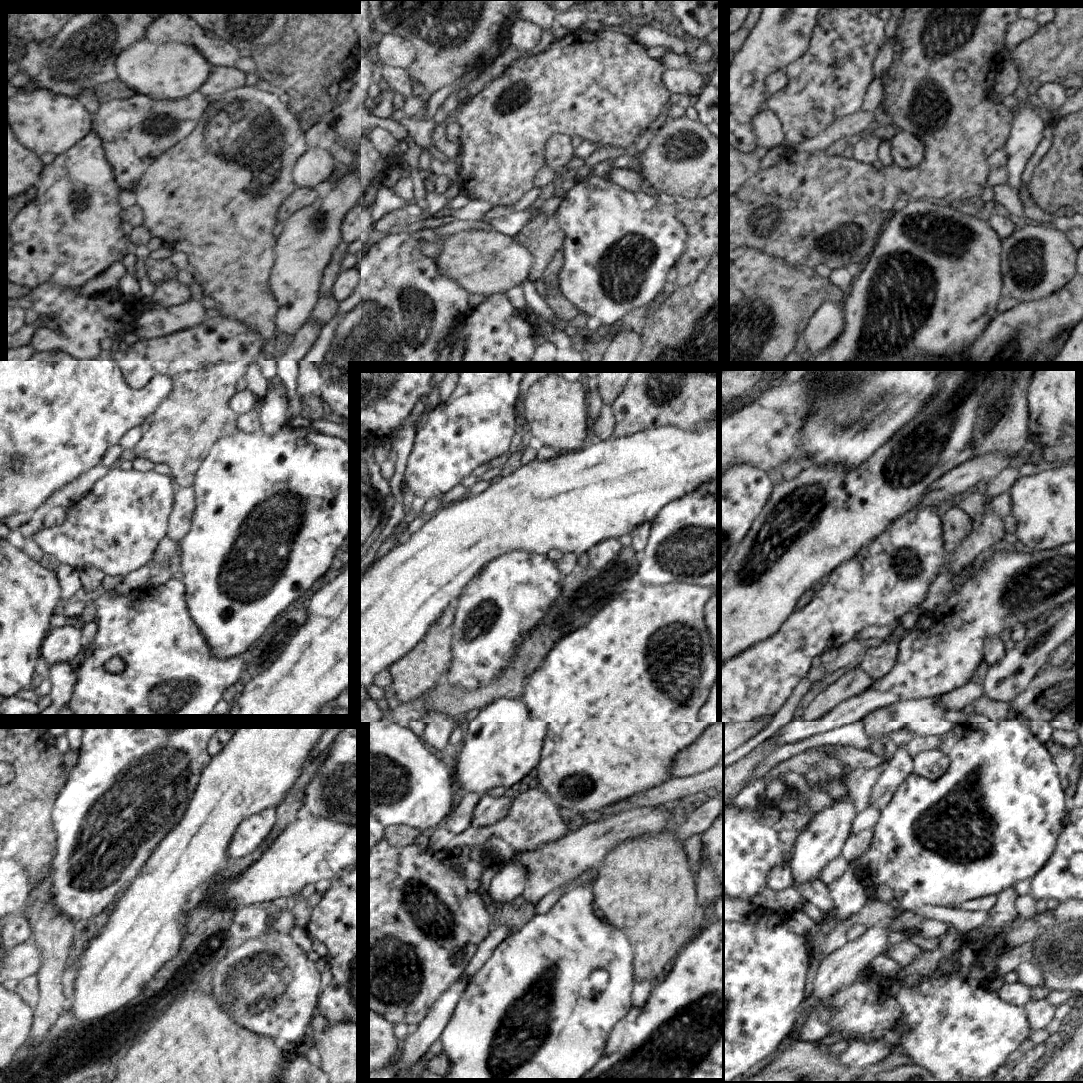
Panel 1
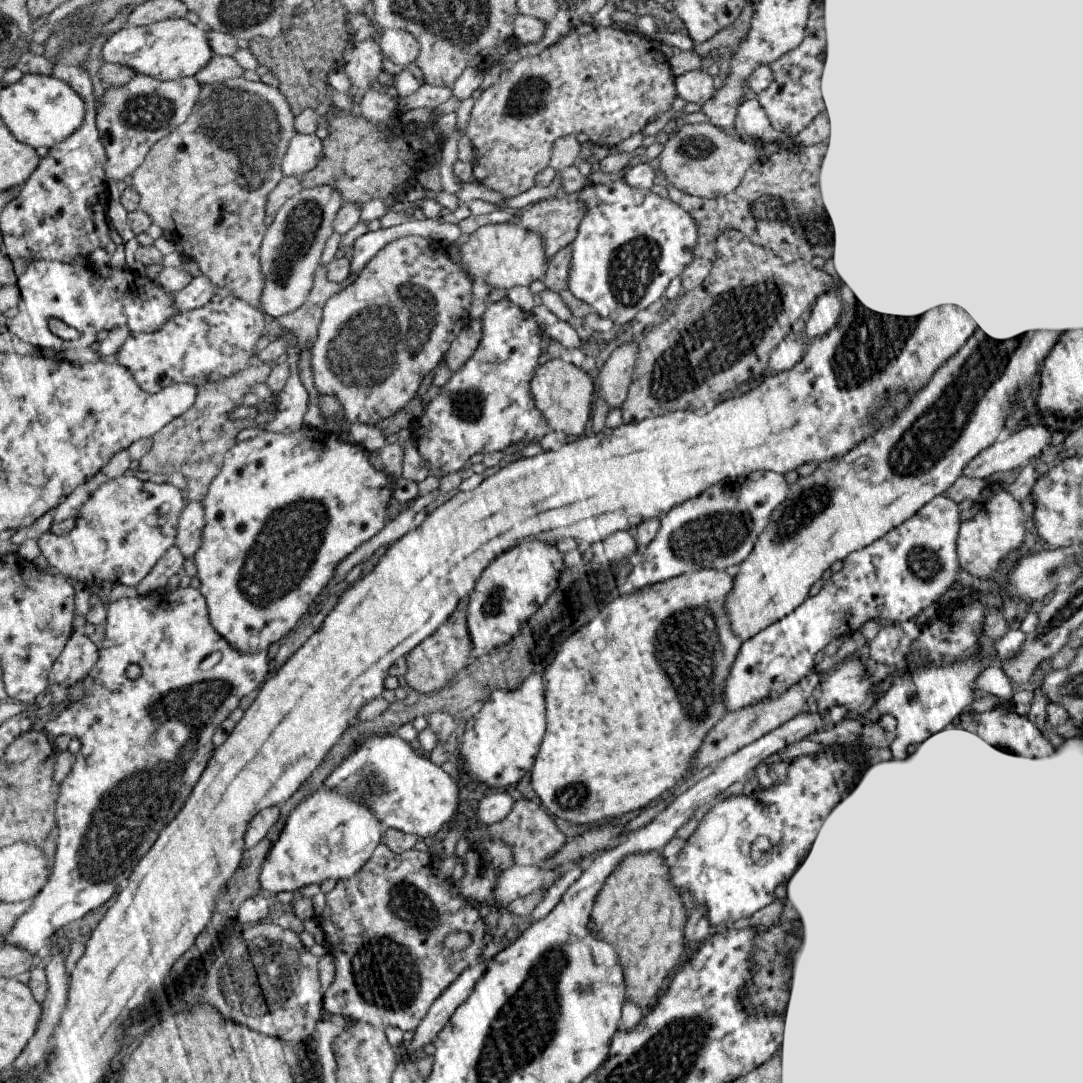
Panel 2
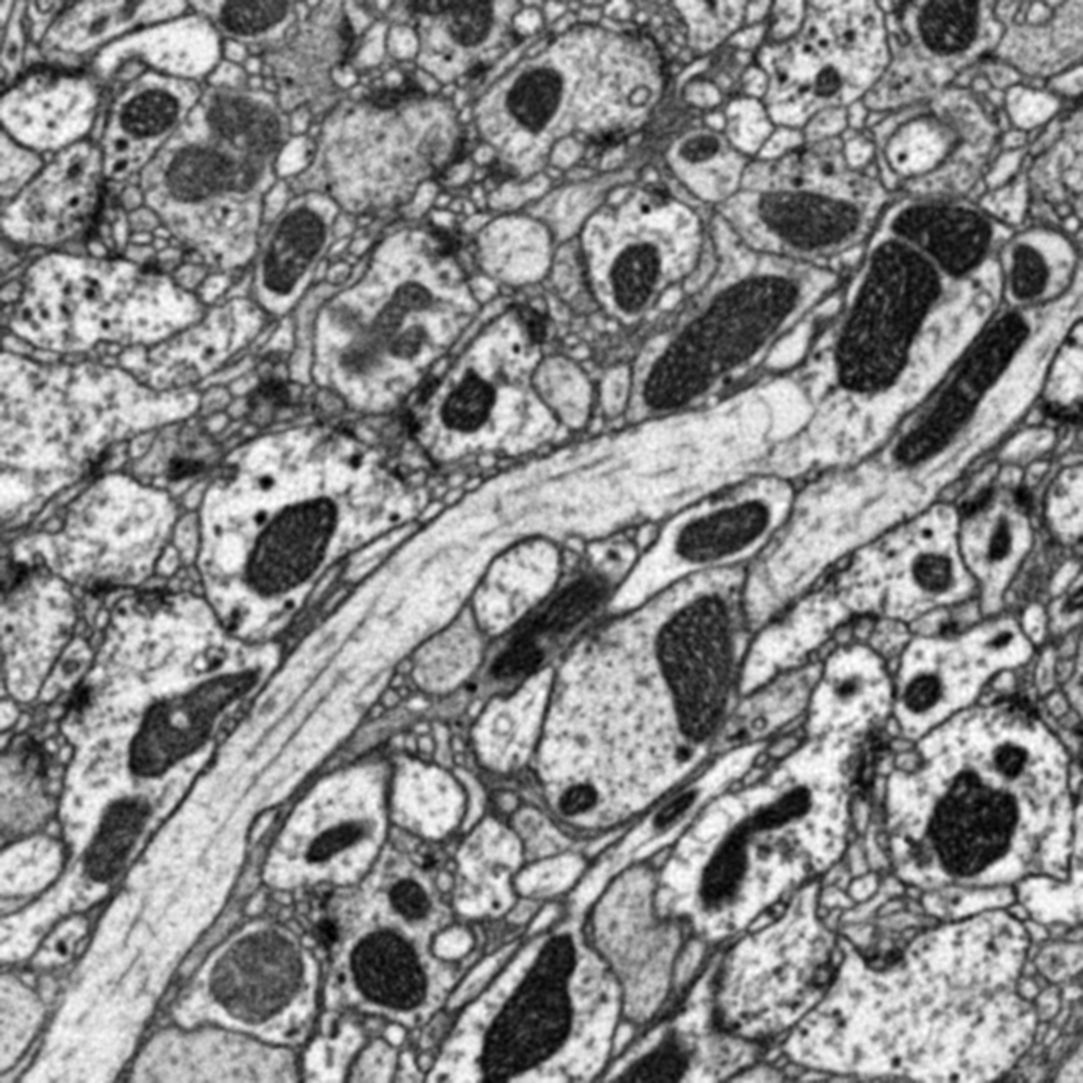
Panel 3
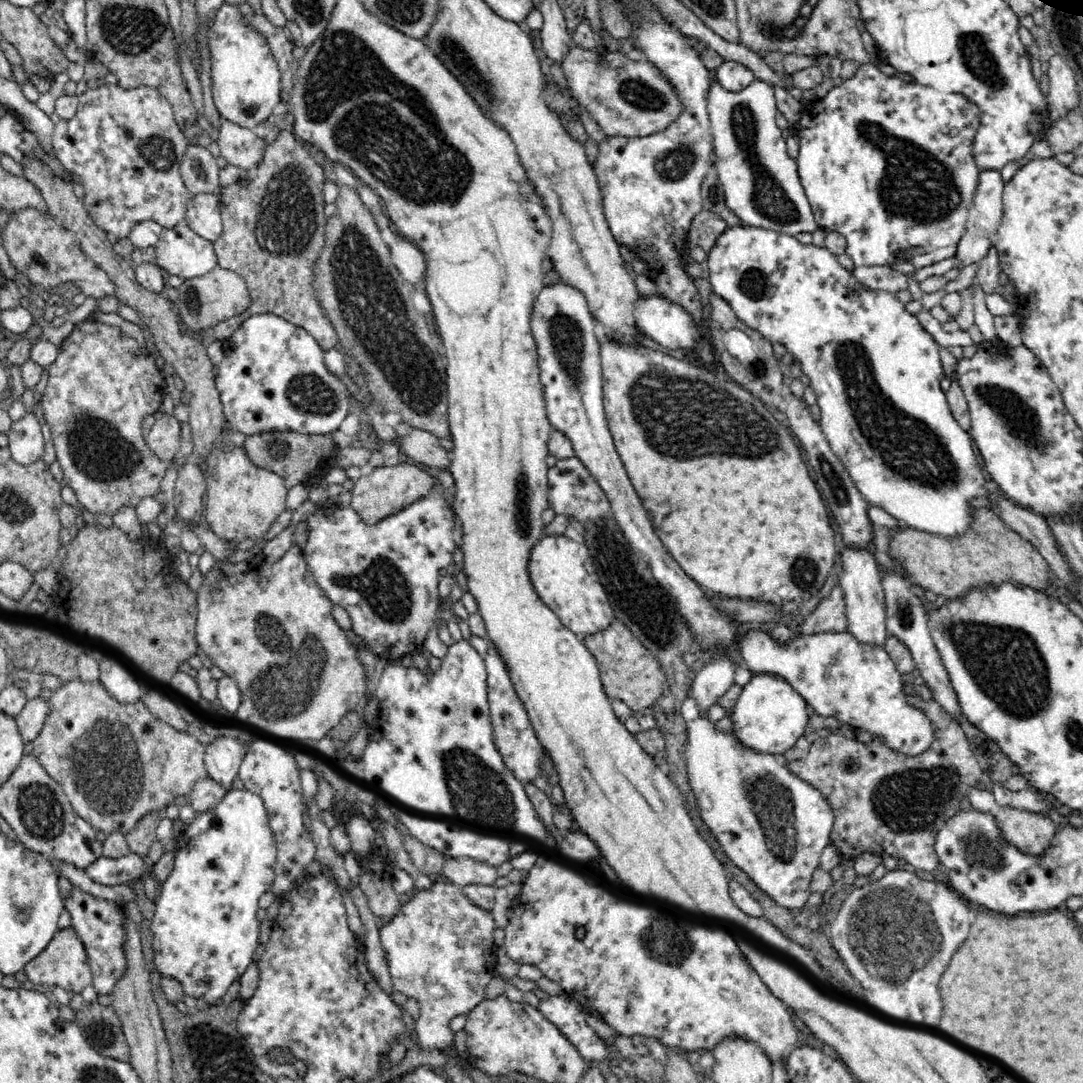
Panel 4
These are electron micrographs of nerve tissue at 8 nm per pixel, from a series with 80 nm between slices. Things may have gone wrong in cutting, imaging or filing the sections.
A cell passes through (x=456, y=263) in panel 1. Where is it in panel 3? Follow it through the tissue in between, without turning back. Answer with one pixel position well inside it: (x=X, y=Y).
(x=515, y=251)

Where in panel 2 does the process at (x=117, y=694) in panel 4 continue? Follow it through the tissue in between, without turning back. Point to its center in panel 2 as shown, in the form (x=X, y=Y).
(x=304, y=152)

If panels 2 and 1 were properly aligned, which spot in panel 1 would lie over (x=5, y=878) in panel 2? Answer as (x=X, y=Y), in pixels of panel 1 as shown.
(x=0, y=885)

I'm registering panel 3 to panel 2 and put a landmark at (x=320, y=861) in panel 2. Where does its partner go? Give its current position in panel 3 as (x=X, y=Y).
(x=320, y=861)

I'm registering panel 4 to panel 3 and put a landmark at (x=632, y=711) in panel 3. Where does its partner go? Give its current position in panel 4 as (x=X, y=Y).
(x=724, y=500)

